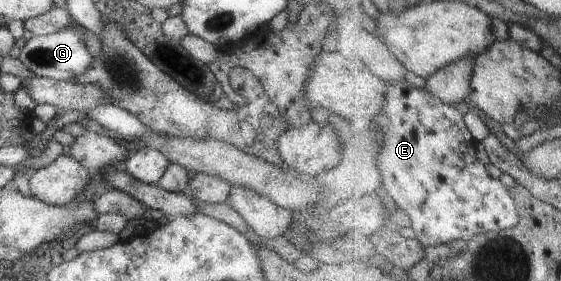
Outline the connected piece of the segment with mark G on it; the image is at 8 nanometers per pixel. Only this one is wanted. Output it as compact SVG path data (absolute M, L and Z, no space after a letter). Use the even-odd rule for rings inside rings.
M80 25L65 26L61 31L47 35L32 36L19 51L17 60L35 77L69 82L89 68L91 56L83 42L83 28Z

